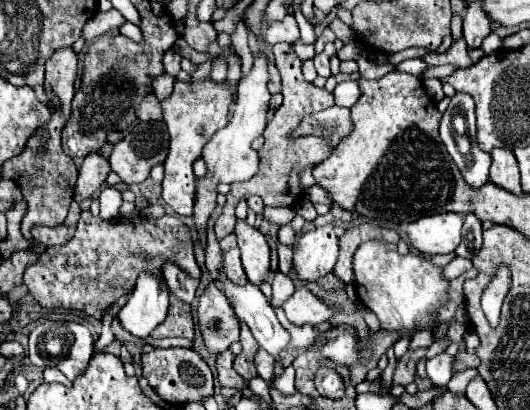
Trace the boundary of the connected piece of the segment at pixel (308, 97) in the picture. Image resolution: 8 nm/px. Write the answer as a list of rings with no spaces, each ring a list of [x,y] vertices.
[[[290,43],[274,45],[272,53],[274,53],[274,63],[276,63],[276,67],[282,75],[284,103],[276,109],[274,117],[268,121],[268,125],[264,129],[266,143],[260,149],[260,171],[250,181],[230,185],[230,193],[226,195],[228,201],[226,201],[226,205],[224,205],[220,217],[216,219],[216,225],[214,225],[214,233],[216,233],[218,241],[234,231],[234,225],[236,225],[234,209],[242,199],[248,199],[252,195],[262,195],[262,201],[268,207],[296,207],[296,203],[298,203],[298,199],[302,197],[302,191],[304,191],[302,183],[300,183],[302,169],[322,163],[334,151],[334,145],[330,145],[326,139],[322,141],[322,137],[302,137],[302,139],[296,139],[296,141],[286,139],[288,131],[294,125],[298,125],[304,115],[314,113],[314,111],[322,111],[326,107],[332,107],[334,105],[334,95],[330,91],[326,91],[324,87],[320,89],[314,83],[308,83],[302,77],[302,61],[294,55]]]

